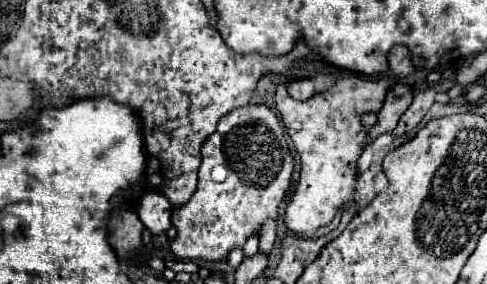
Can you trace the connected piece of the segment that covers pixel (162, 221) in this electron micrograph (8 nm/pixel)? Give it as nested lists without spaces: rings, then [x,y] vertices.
[[[148,192],[140,200],[138,216],[152,234],[162,234],[170,228],[172,210],[170,210],[170,204],[166,204],[166,198],[158,196],[156,192]]]

